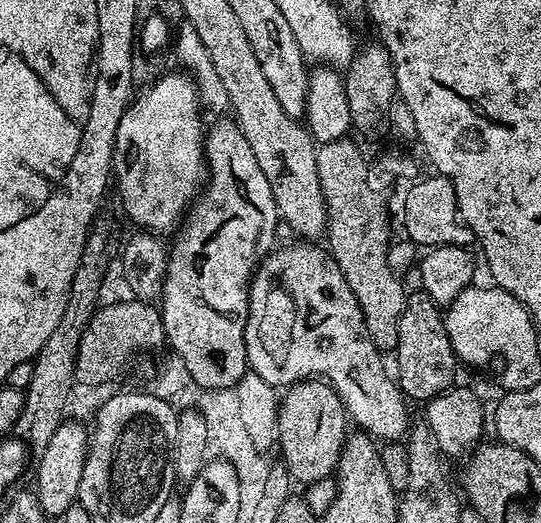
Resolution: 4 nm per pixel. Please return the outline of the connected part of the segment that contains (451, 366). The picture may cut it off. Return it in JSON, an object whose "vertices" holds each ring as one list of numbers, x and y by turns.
{"vertices":[[414,290,412,294,406,298,405,308,401,314,399,321,399,341,395,348,395,356,397,355,397,371,395,367,395,375,399,380,399,386,410,400,422,399,428,401,434,399,435,396,443,394,454,386,455,379,453,374,459,368,459,360,453,352,451,341,447,337,447,329,445,328,445,317,442,308,423,290]]}

